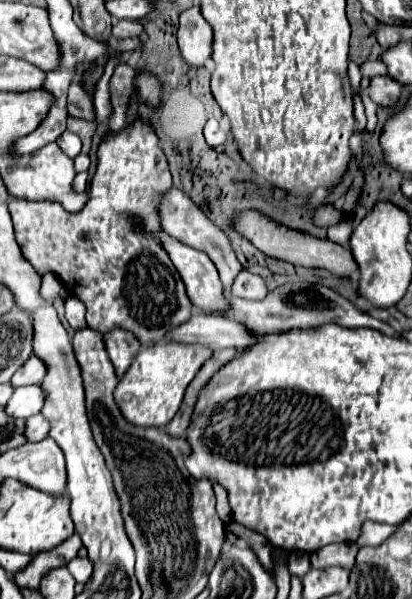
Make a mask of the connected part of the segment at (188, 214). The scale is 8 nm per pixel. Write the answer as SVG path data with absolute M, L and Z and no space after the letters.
M171 187L171 189L165 191L163 195L165 195L165 197L161 197L161 205L159 205L159 217L161 217L161 227L163 227L163 231L167 231L169 235L181 239L181 241L183 241L185 245L189 245L189 247L207 253L209 259L215 263L219 275L221 275L223 289L229 291L231 285L233 285L233 281L235 281L235 277L237 277L239 271L241 271L241 265L239 265L239 261L237 261L237 257L235 257L231 245L229 245L227 235L225 235L221 229L217 229L217 227L205 217L205 213L201 211L201 207L195 205L183 191Z

